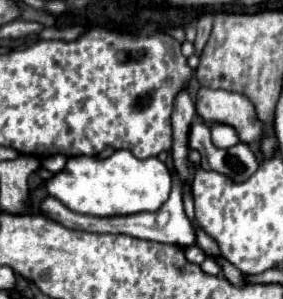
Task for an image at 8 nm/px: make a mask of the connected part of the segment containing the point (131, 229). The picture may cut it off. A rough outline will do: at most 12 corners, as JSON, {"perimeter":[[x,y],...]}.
{"perimeter":[[175,177],[155,213],[87,217],[45,197],[41,213],[81,231],[189,247],[195,231]]}

